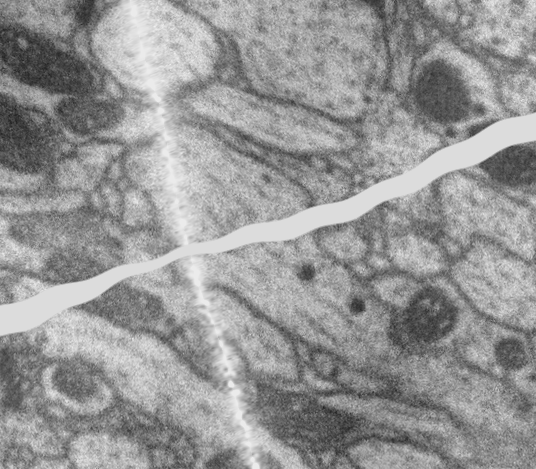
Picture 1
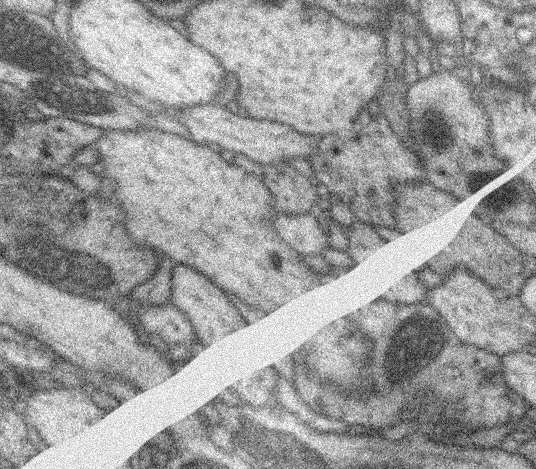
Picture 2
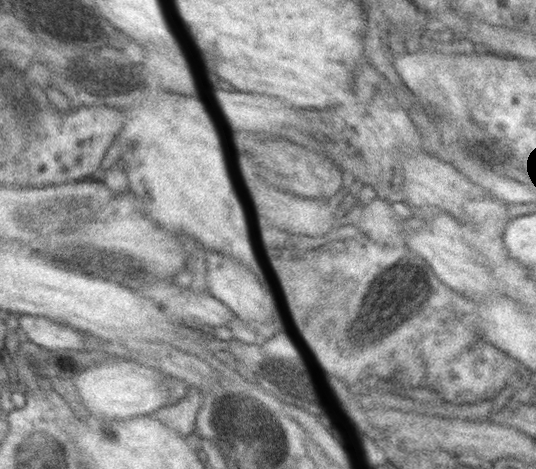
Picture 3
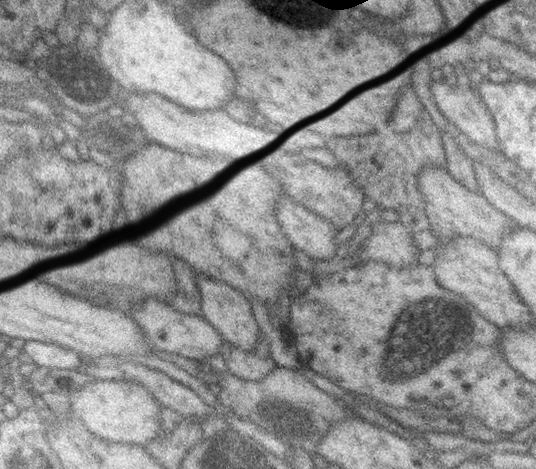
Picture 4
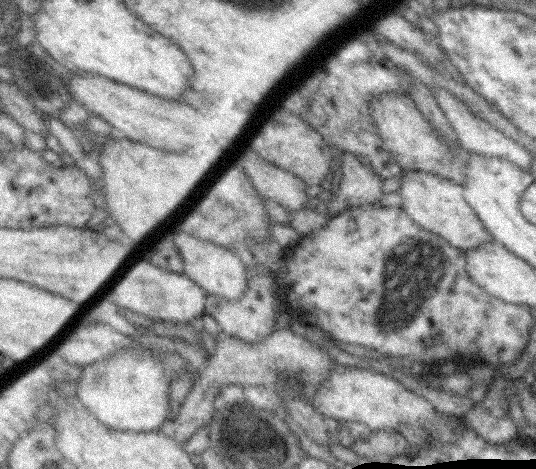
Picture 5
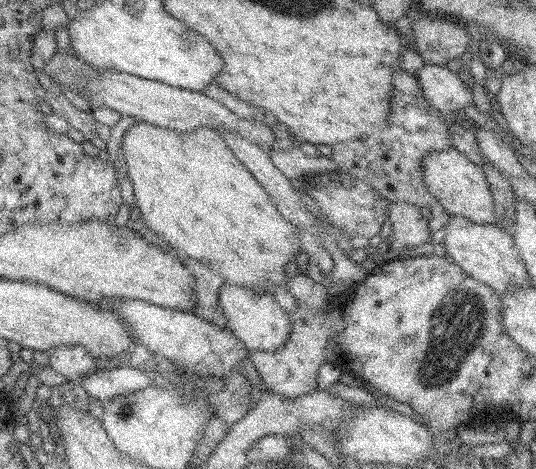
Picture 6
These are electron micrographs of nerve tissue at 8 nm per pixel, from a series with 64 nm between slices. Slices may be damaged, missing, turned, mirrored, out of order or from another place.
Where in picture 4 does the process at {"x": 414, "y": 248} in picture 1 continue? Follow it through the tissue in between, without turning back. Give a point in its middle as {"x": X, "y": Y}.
{"x": 391, "y": 243}

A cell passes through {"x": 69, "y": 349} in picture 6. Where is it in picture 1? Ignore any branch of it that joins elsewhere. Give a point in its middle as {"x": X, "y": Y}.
{"x": 83, "y": 392}

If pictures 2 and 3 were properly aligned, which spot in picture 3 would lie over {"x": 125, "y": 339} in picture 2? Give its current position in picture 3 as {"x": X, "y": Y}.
{"x": 170, "y": 323}

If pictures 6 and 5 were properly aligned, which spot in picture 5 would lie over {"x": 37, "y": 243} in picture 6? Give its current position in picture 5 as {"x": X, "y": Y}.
{"x": 0, "y": 245}

